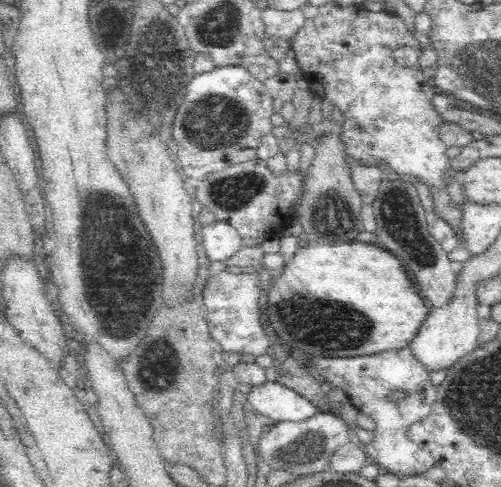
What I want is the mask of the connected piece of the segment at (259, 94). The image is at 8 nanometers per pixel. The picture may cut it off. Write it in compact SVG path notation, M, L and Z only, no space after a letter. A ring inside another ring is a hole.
M225 66L207 74L199 74L189 86L189 96L185 98L185 104L179 110L175 124L175 144L179 148L179 154L175 156L181 156L181 164L185 168L181 172L185 172L193 180L205 180L215 172L258 160L259 145L263 137L271 133L274 128L271 124L271 116L274 112L275 99L265 85L246 68Z

